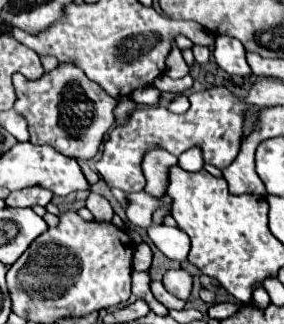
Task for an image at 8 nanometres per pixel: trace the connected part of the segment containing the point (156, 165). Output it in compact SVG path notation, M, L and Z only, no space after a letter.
M153 147L151 151L147 151L143 157L143 163L141 163L143 175L147 179L145 191L155 197L161 197L163 187L167 187L167 167L171 167L175 163L177 163L177 157L169 151L165 151L163 147Z

